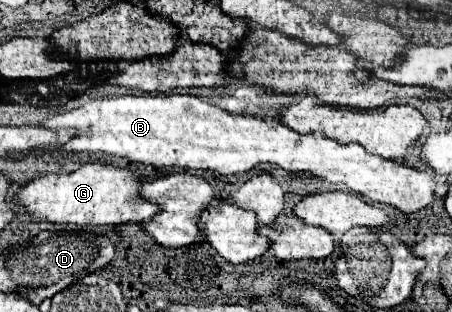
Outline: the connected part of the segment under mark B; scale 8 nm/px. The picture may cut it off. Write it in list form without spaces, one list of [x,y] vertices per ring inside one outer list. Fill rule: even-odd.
[[[168,93],[168,95],[122,95],[122,97],[104,97],[88,101],[86,105],[72,109],[68,113],[56,113],[46,117],[40,127],[44,129],[76,129],[76,135],[56,147],[34,147],[30,153],[36,157],[56,157],[56,155],[70,155],[70,153],[106,153],[124,157],[128,161],[138,161],[144,165],[156,165],[156,167],[184,167],[184,169],[208,169],[216,175],[240,175],[250,169],[254,169],[258,163],[272,163],[280,169],[286,169],[290,173],[314,173],[318,177],[324,177],[330,183],[344,183],[352,193],[364,195],[372,201],[386,203],[398,207],[402,213],[414,213],[422,207],[426,207],[434,197],[436,181],[426,171],[416,171],[412,167],[406,167],[404,163],[394,163],[388,159],[382,159],[378,155],[368,153],[362,145],[350,143],[340,145],[332,139],[326,139],[318,133],[312,135],[300,135],[296,131],[290,131],[290,127],[276,123],[276,121],[264,121],[256,117],[246,115],[230,115],[200,97],[194,95],[182,95],[182,93]]]

